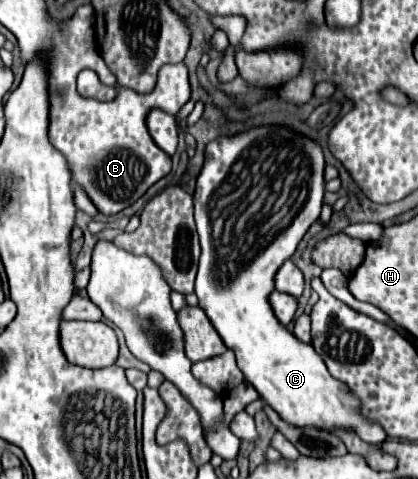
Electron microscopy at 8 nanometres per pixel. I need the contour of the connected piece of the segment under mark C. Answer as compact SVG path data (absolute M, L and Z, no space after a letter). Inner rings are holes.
M266 126L266 128L254 128L254 130L248 130L244 134L238 134L238 136L232 136L232 138L218 138L214 142L210 142L206 146L206 160L204 160L204 166L202 166L202 172L196 180L196 190L194 190L194 220L196 220L196 231L200 234L200 244L202 244L202 256L200 256L200 266L198 266L198 276L196 276L196 286L194 286L194 294L198 296L198 306L206 312L206 316L210 318L210 322L216 326L216 332L222 336L224 344L234 350L236 354L236 360L238 360L238 366L240 370L244 372L244 378L258 390L260 398L272 406L280 418L284 418L288 424L292 426L298 426L298 428L318 428L318 430L352 430L356 436L360 436L364 442L370 442L370 444L380 444L386 440L386 432L382 430L382 426L378 422L372 422L372 420L366 420L358 410L360 406L360 400L348 390L348 386L336 378L330 376L326 364L322 362L322 358L316 354L316 350L310 346L310 344L304 344L300 342L298 338L294 338L292 332L288 332L276 318L274 318L274 312L268 304L268 294L274 290L274 272L278 272L278 266L282 266L282 262L286 262L298 242L302 240L302 236L306 234L306 230L318 220L320 216L320 210L322 210L322 198L324 198L324 156L322 156L322 148L308 140L308 138L302 138L300 134L296 132L290 132L286 128L278 128L278 126ZM262 188L268 188L268 196L272 200L272 208L254 208L254 200L258 198L260 190Z

